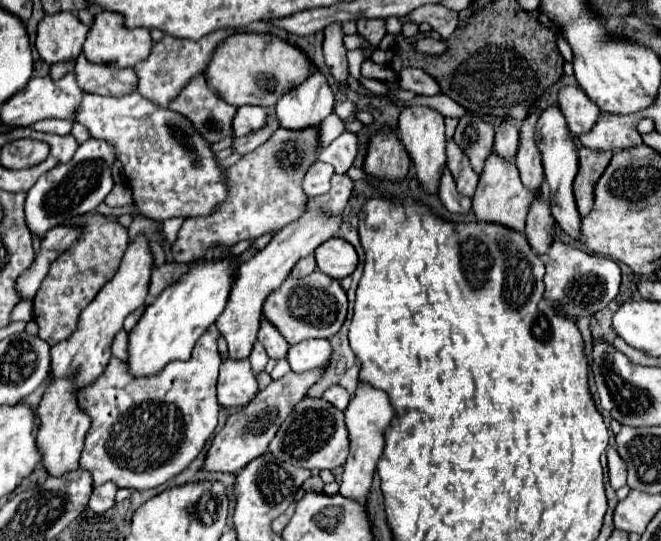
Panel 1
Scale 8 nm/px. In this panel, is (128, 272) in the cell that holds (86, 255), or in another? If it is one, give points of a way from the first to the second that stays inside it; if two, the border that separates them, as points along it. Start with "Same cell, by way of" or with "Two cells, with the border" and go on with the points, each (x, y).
Two cells, with the border (100, 291), (103, 285), (106, 285), (107, 281), (110, 281), (111, 277), (116, 273), (130, 243)

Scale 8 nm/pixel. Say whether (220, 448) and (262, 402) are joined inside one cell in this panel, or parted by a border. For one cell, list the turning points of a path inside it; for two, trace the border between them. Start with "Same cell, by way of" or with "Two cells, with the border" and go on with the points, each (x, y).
Same cell, by way of (229, 439)

